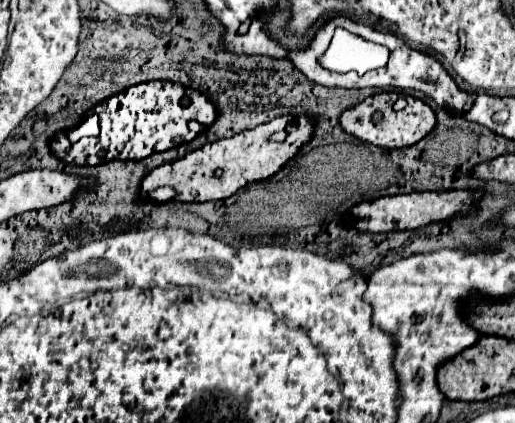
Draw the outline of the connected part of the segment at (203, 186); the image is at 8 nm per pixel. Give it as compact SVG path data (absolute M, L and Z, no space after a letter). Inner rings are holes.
M274 119L272 123L264 123L264 127L248 129L230 139L220 139L214 143L206 143L204 147L188 153L186 157L166 163L150 171L142 183L140 191L152 191L162 185L176 189L174 201L218 201L226 199L244 187L244 181L258 181L274 175L290 157L296 155L302 143L306 143L312 135L312 127L304 123L304 119Z

